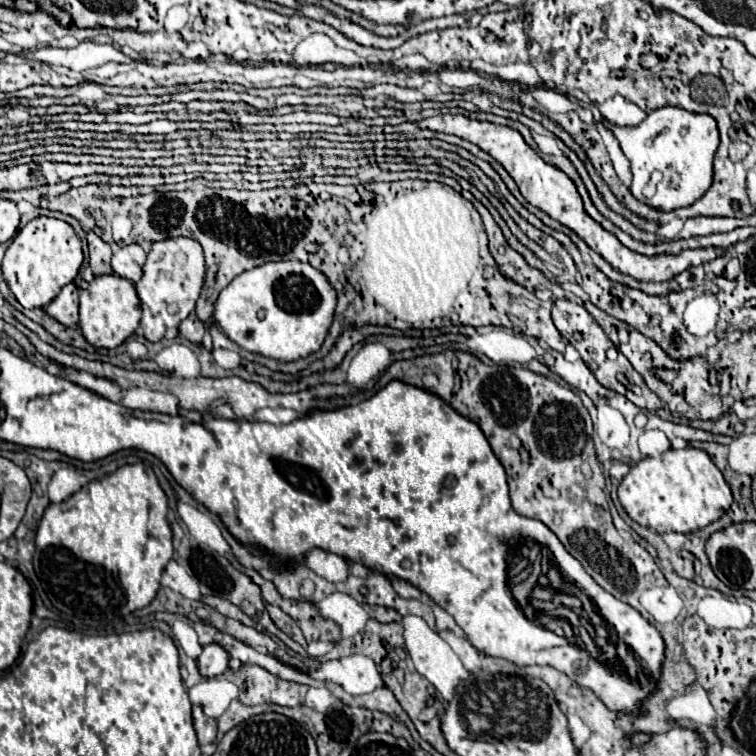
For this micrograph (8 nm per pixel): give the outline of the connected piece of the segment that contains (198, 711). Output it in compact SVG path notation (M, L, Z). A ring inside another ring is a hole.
M196 706L192 708L192 716L194 716L194 728L196 728L196 734L198 734L198 742L200 744L214 742L216 734L218 734L216 720L212 720L210 716L204 716L202 708L196 708Z

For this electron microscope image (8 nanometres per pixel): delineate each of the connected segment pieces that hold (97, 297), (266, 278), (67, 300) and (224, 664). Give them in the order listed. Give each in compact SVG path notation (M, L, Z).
M106 274L94 276L88 288L80 290L80 330L84 338L96 348L116 348L128 336L132 336L140 324L140 298L134 284L122 276Z
M300 260L268 262L238 274L214 304L216 326L240 348L280 362L316 352L332 324L336 292L326 276Z
M66 284L44 310L60 324L68 328L76 328L78 326L78 288L74 284Z
M208 644L204 646L204 652L198 656L198 668L202 676L220 676L228 670L228 652L220 648L220 644Z

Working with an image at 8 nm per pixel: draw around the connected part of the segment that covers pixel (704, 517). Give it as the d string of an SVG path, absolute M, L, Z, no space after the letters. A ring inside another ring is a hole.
M686 446L682 450L670 448L658 458L644 458L638 464L634 464L618 486L618 498L620 498L622 508L628 512L628 516L634 522L638 522L646 528L654 528L658 532L670 532L670 530L694 532L694 530L704 528L710 522L718 520L732 504L730 486L726 484L718 466L712 462L708 452L704 452L700 448L692 448L692 446Z

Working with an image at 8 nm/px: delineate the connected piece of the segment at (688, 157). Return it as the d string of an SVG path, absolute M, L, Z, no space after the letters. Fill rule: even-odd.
M662 106L646 116L638 126L616 126L610 130L620 142L622 152L630 160L630 168L634 174L630 192L658 210L676 210L682 206L690 206L696 202L712 184L712 160L720 144L720 132L716 120L708 114L688 112L680 106ZM660 170L664 174L658 190L652 198L642 194L642 188L650 180L650 174Z

